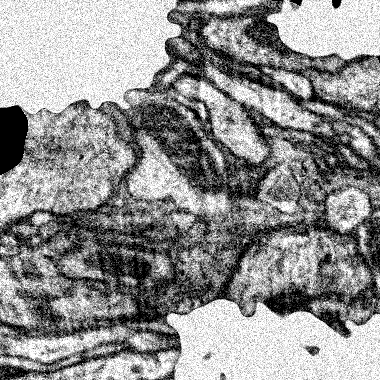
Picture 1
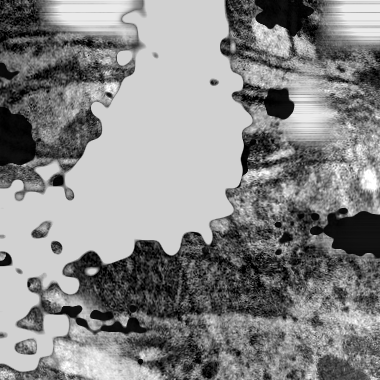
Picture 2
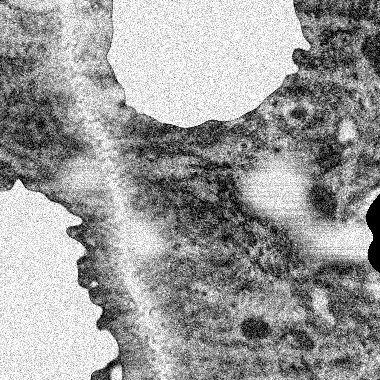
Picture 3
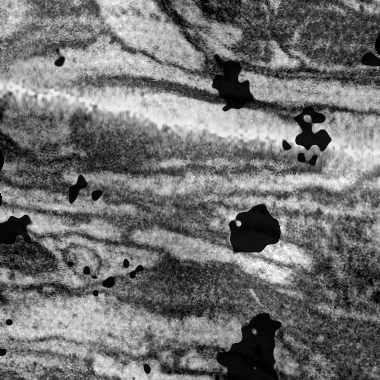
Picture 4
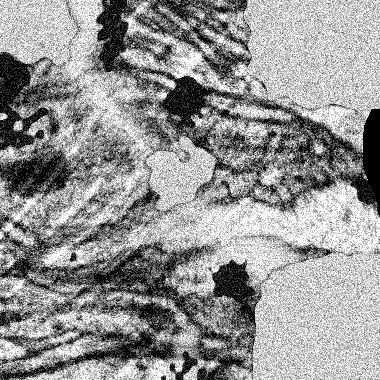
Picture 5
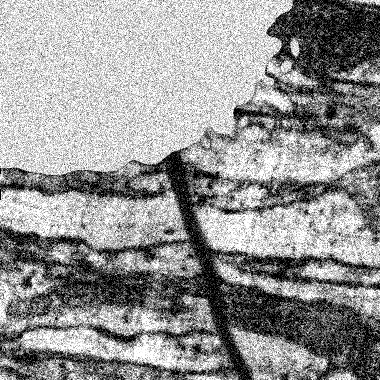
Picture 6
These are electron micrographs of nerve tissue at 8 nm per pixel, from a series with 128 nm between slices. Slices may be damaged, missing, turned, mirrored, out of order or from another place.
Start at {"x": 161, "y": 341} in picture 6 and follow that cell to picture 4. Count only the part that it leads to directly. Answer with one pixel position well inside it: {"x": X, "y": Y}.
{"x": 169, "y": 358}

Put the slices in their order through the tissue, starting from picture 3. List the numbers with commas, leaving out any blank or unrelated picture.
3, 2, 4, 6, 5, 1

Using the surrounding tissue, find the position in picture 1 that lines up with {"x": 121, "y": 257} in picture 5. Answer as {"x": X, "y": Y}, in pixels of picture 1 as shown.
{"x": 101, "y": 249}

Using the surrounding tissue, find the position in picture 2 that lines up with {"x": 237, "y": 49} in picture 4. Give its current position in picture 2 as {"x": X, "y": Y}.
{"x": 257, "y": 40}

